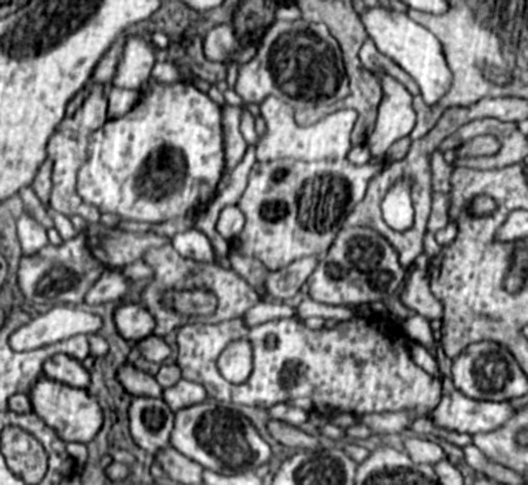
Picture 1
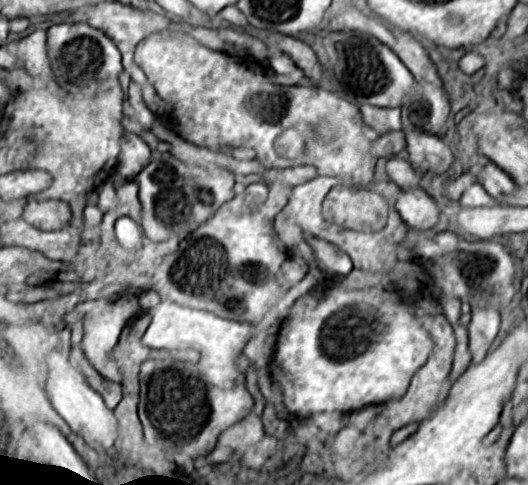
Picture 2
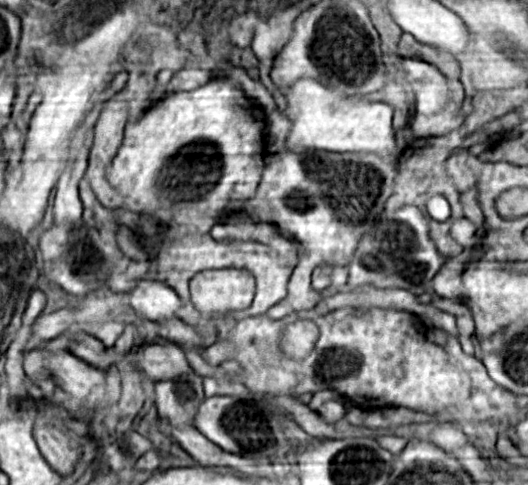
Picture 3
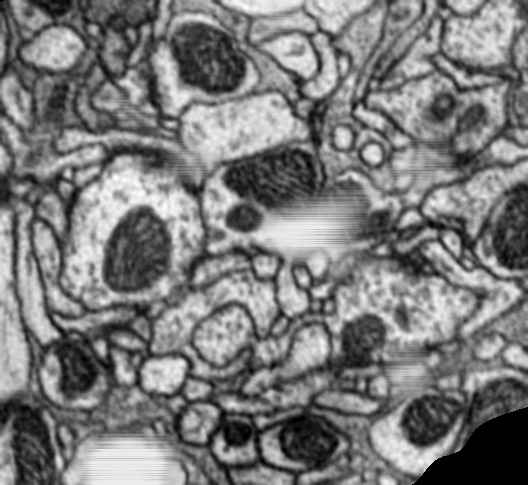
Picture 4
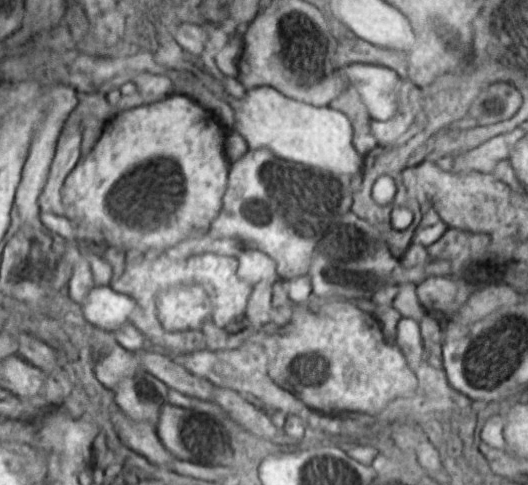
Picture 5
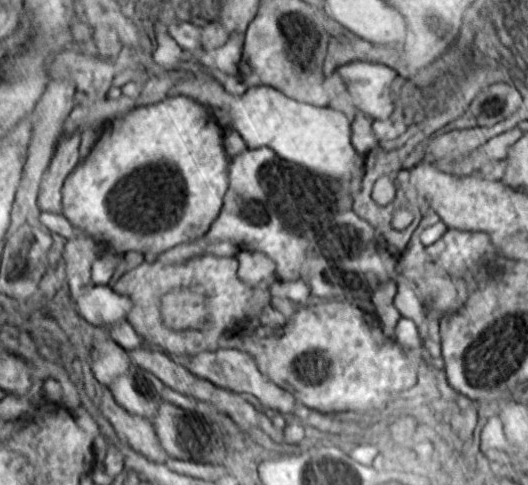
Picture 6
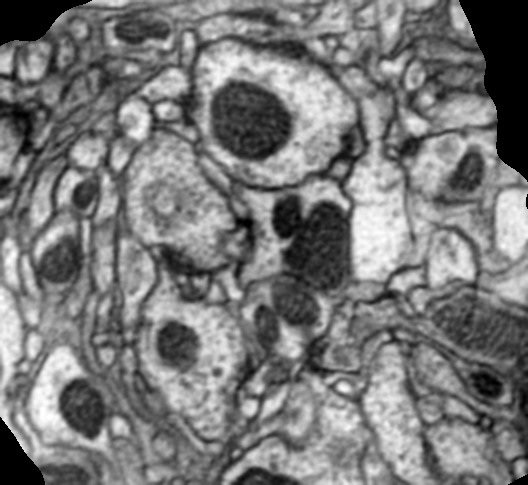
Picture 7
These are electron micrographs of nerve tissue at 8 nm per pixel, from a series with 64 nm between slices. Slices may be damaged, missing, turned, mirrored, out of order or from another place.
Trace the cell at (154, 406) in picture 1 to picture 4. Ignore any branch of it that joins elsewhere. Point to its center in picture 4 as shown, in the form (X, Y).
(235, 444)

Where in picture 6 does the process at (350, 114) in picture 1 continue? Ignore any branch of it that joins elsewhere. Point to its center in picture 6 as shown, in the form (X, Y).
(320, 138)

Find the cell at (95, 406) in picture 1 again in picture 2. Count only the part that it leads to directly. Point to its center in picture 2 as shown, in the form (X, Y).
(505, 137)

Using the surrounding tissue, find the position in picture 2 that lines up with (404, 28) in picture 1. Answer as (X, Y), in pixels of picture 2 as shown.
(70, 409)

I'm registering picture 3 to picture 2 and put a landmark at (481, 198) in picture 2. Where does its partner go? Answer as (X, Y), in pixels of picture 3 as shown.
(104, 333)

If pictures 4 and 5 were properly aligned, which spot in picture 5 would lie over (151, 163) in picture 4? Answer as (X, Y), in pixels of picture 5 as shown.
(203, 119)

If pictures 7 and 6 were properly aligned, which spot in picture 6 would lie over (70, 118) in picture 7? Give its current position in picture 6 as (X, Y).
(66, 360)

